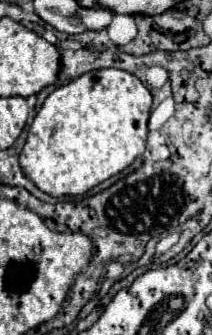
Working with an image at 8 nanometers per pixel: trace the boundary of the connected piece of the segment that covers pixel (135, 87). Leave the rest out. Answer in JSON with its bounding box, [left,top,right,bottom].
[20,69,150,197]

